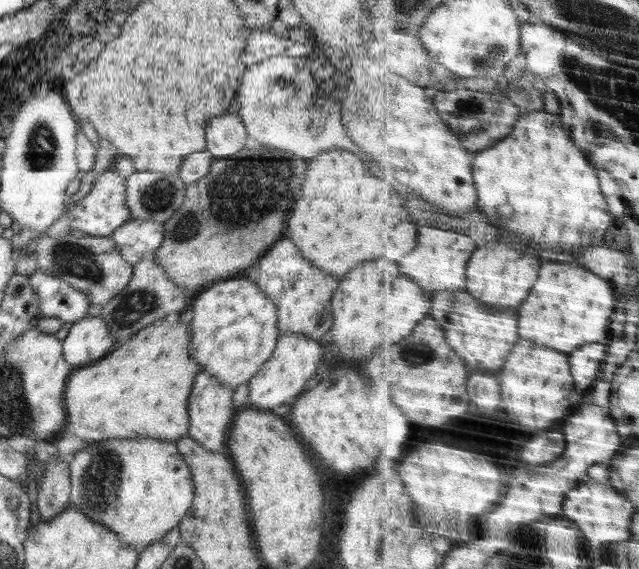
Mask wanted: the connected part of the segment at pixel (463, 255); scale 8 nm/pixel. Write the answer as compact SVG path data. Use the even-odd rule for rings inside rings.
M430 223L428 227L421 225L422 236L420 246L402 262L404 272L416 278L418 282L424 282L432 295L438 290L463 291L467 289L468 267L475 252L479 249L479 242L470 235L460 234L443 226Z

